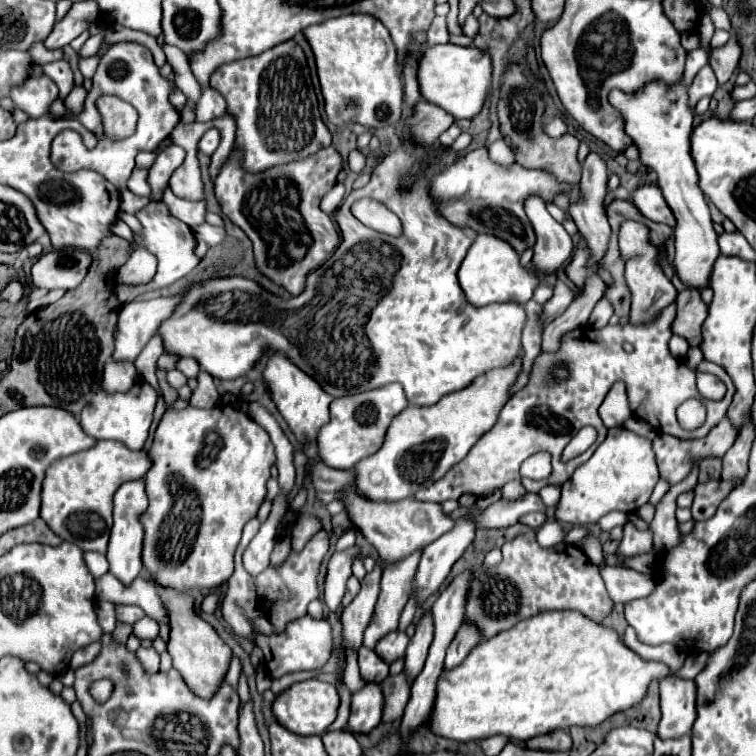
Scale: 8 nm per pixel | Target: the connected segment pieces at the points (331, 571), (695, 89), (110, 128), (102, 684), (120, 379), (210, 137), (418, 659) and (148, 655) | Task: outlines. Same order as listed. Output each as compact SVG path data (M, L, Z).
M357 547L331 555L331 559L327 561L327 573L325 573L325 585L323 585L325 599L333 599L333 603L341 603L345 593L345 583L351 575L351 561L355 557L359 557Z
M705 65L703 69L699 69L699 73L695 75L695 79L689 85L689 105L691 105L691 111L695 113L695 105L697 105L699 99L713 97L715 89L717 89L717 79L715 79L711 67Z
M107 95L107 97L101 97L97 105L103 117L103 127L107 135L117 139L133 135L135 123L137 123L137 111L129 103Z
M109 679L93 681L91 687L89 687L89 693L91 693L91 697L93 697L97 703L105 703L105 699L109 699L111 691L113 691L113 685L109 683Z
M113 359L106 362L102 383L105 393L129 391L135 383L137 383L137 371L135 371L133 363L117 363Z
M209 129L203 137L201 137L201 141L199 141L199 151L201 153L205 153L205 155L213 155L213 151L217 149L217 145L219 145L219 131L217 129Z
M427 611L419 619L417 631L411 637L405 651L405 671L409 671L409 679L415 679L421 673L431 641L433 641L433 617L431 617L431 611Z
M139 647L139 649L137 649L137 657L141 659L145 671L149 671L149 673L157 673L157 671L159 671L160 655L153 647L149 647L149 649Z

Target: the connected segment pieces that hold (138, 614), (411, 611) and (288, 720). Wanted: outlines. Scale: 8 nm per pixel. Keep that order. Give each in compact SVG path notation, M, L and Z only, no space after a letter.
M117 605L117 607L119 607L117 619L123 621L123 623L133 625L135 621L139 621L139 619L145 617L145 611L141 607L137 607L137 605Z
M411 595L411 599L407 601L407 605L405 605L405 609L403 609L401 617L399 617L399 631L405 631L405 629L407 629L407 625L412 624L416 609L417 599L415 599L415 595Z
M309 679L291 685L289 689L281 691L273 705L273 717L277 723L281 723L285 729L297 735L323 735L325 729L335 721L337 717L337 707L339 707L339 695L337 689L331 683L323 683L319 679Z

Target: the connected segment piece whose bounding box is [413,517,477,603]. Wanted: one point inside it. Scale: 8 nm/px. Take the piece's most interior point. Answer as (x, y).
(438, 558)

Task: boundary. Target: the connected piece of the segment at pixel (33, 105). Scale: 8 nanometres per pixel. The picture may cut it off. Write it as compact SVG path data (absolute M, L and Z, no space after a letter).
M45 75L33 77L25 81L25 85L15 87L11 91L11 99L17 105L17 109L25 111L29 117L41 117L49 113L51 103L57 99L57 95L59 95L57 85Z

